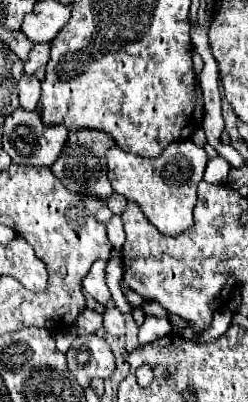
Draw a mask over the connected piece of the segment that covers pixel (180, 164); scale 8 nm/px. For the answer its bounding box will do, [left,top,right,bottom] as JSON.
[106,139,208,237]

